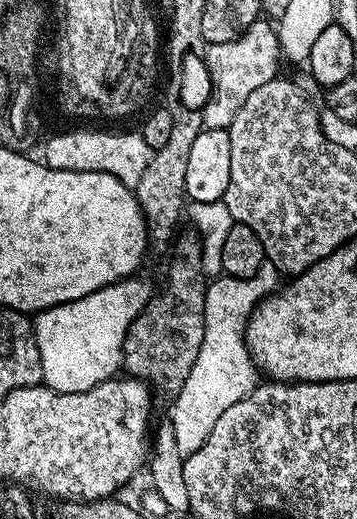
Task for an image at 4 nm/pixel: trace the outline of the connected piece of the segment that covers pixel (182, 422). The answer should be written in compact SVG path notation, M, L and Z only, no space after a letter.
M264 262L250 279L217 277L205 288L205 328L199 359L191 369L187 381L175 393L171 422L175 429L175 442L183 456L195 453L203 441L215 429L215 421L245 395L253 392L259 382L259 372L249 355L245 343L245 327L254 307L267 295L278 290L279 272L277 266Z

